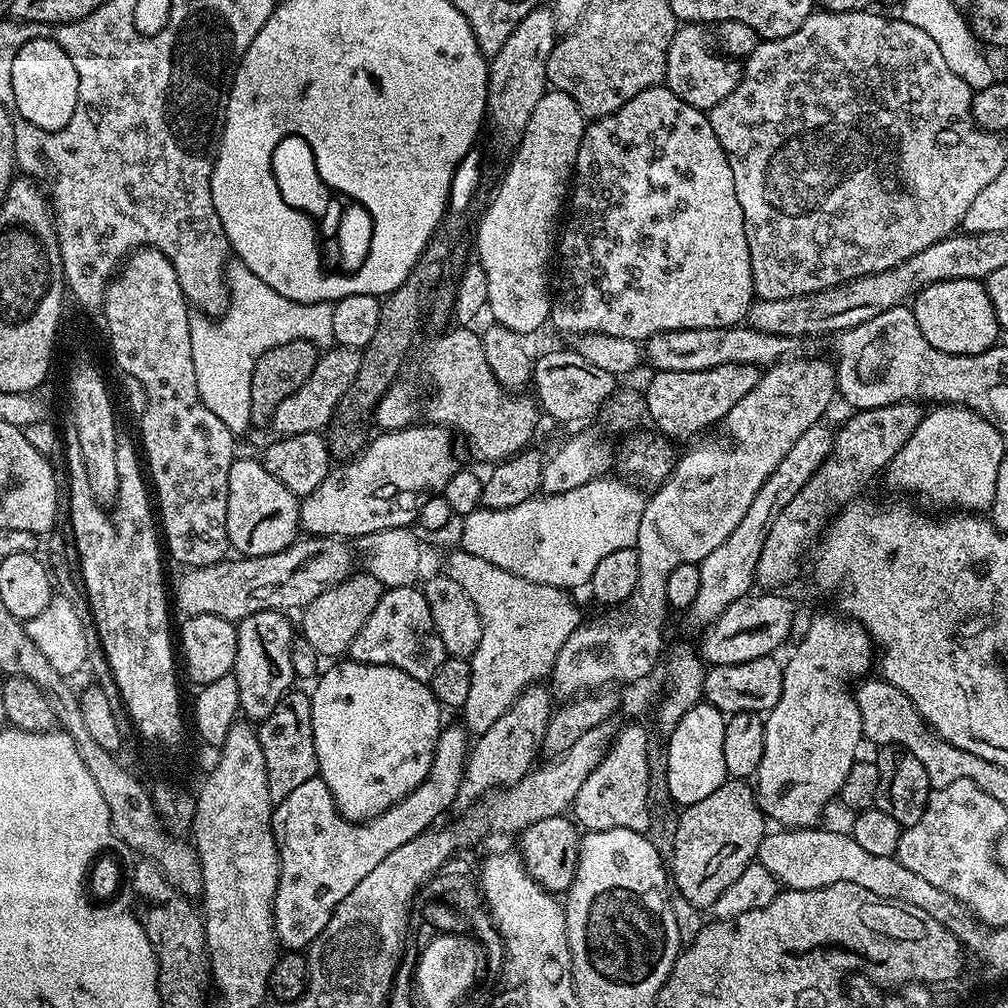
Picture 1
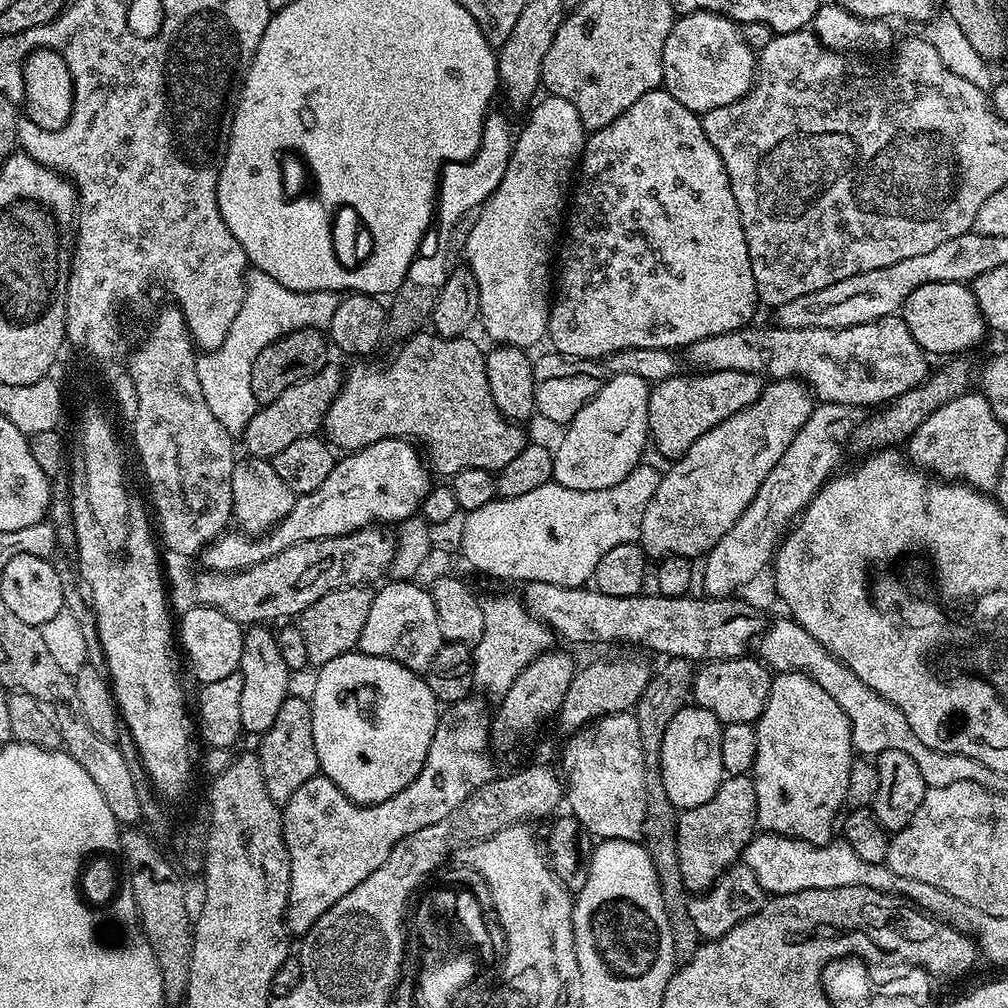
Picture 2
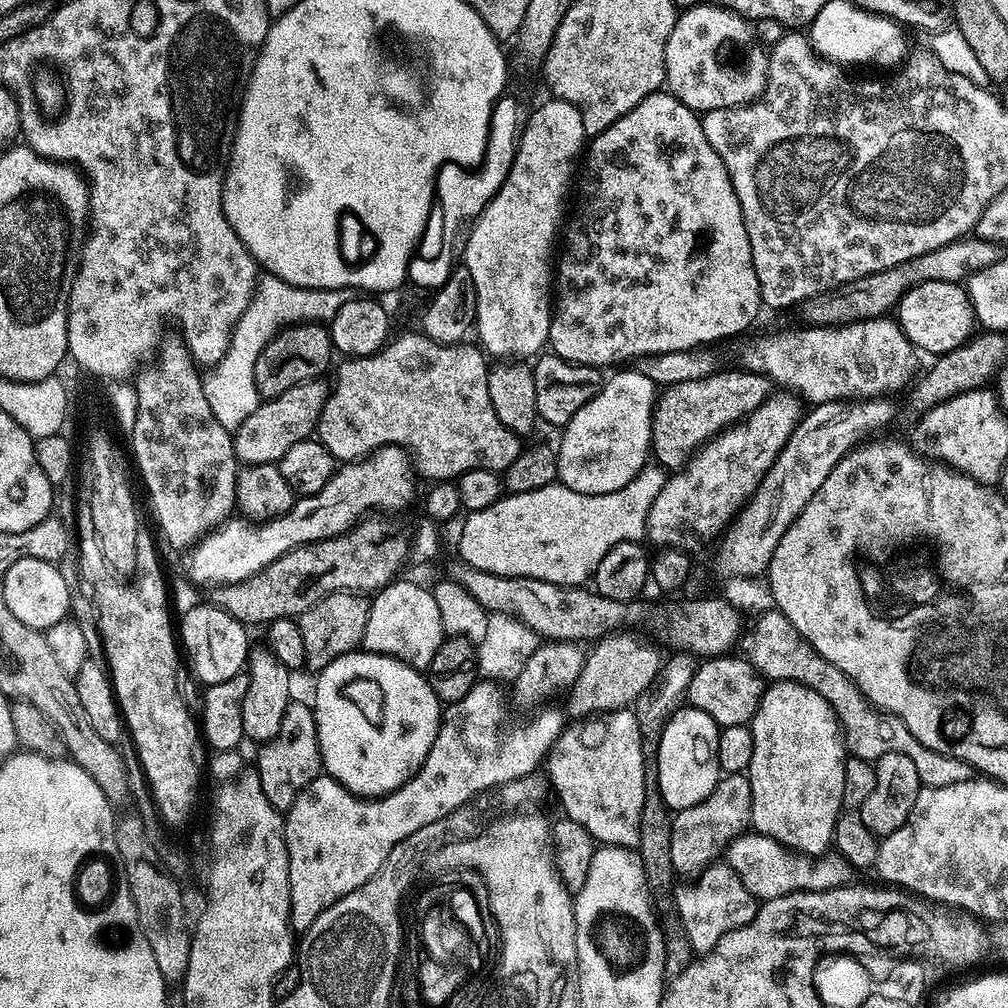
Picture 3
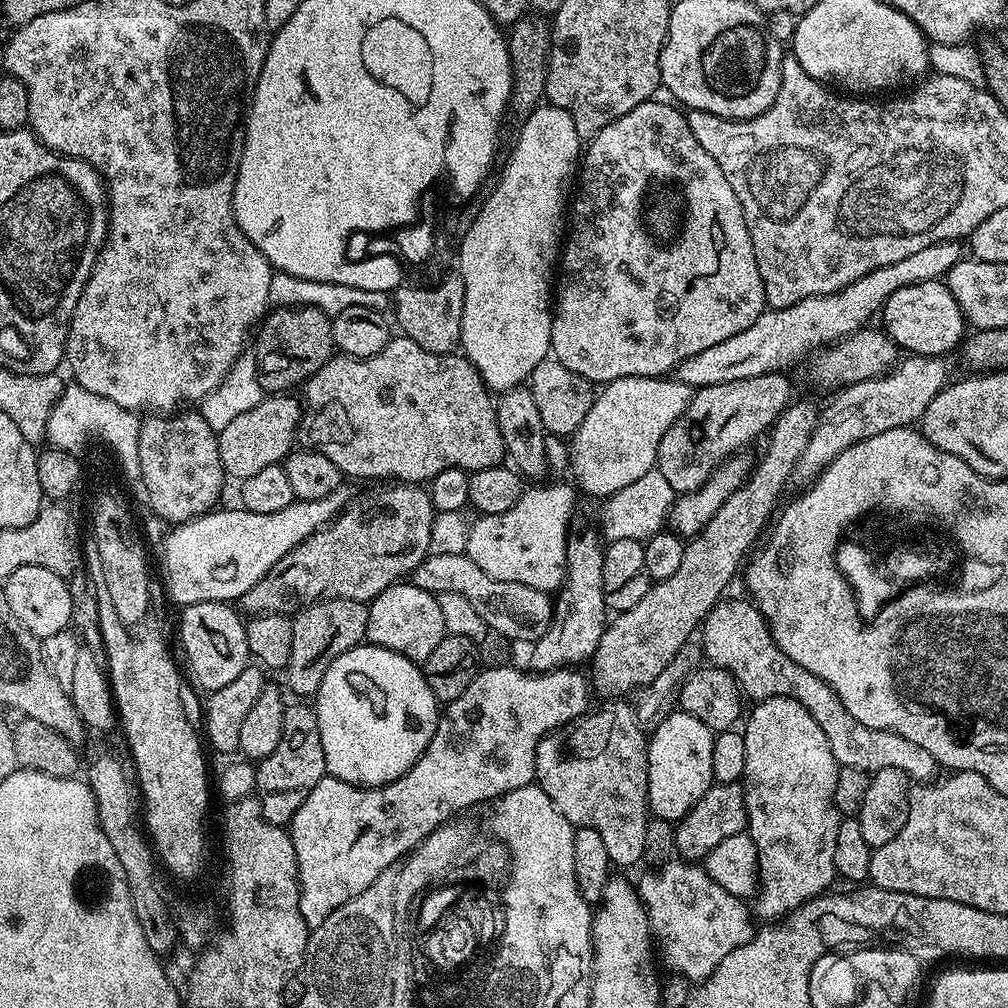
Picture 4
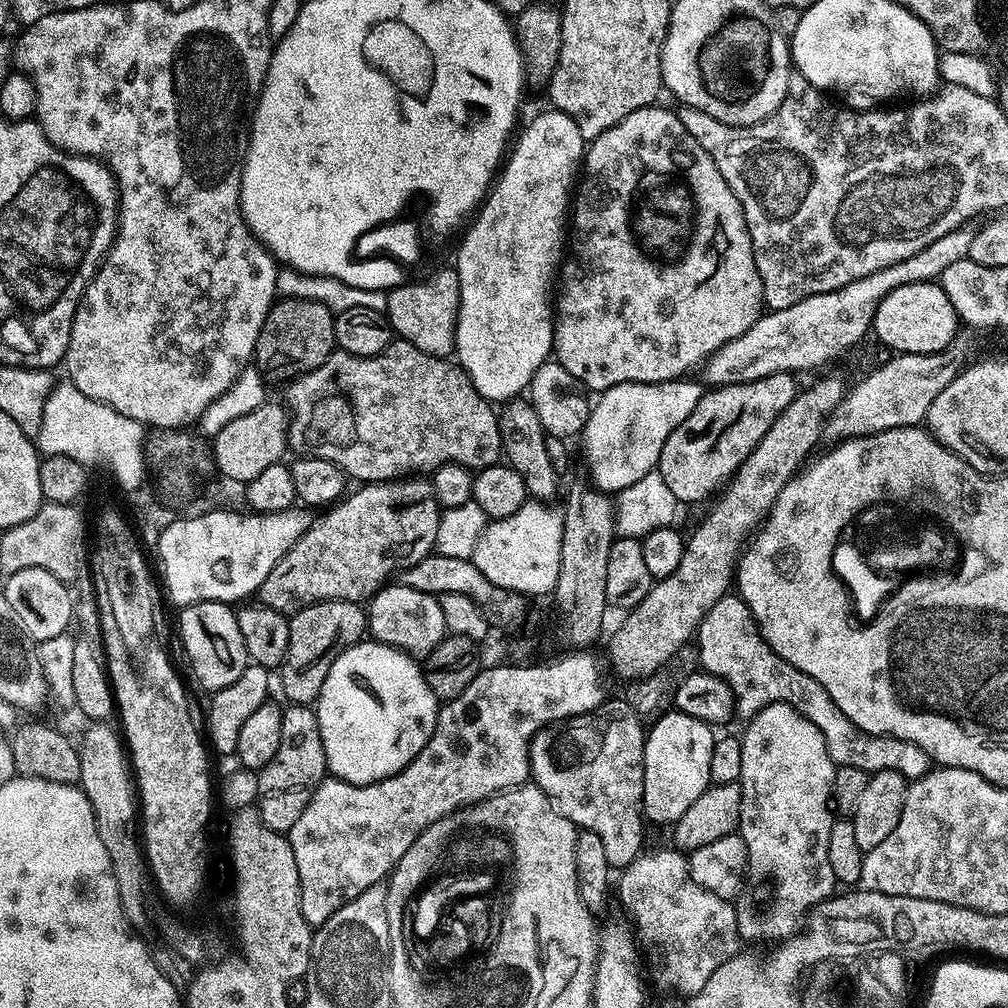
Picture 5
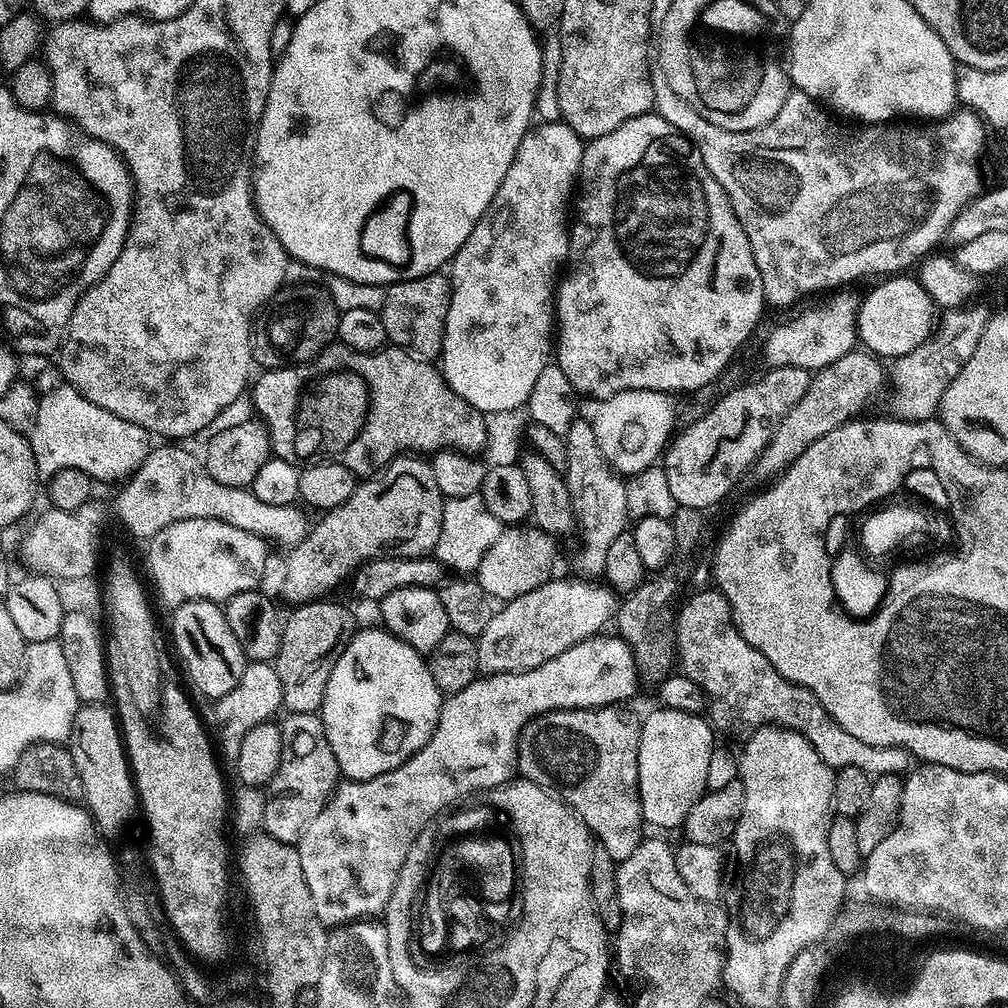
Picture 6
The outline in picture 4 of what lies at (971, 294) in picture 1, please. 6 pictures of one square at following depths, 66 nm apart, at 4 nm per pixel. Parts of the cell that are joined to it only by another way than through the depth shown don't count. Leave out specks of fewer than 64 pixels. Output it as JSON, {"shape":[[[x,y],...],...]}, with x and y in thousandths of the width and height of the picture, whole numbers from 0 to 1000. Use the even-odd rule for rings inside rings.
{"shape":[[[932,277],[901,283],[887,290],[875,307],[876,328],[880,329],[890,346],[907,353],[937,353],[957,336],[958,318],[939,281]]]}

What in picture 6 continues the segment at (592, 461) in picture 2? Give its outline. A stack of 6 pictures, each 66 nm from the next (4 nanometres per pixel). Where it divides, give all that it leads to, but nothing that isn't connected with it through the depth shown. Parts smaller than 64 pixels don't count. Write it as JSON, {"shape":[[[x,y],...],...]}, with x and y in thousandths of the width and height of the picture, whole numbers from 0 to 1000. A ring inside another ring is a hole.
{"shape":[[[615,388],[592,400],[587,426],[598,452],[617,472],[628,472],[652,459],[671,423],[671,399],[666,390],[655,388]]]}

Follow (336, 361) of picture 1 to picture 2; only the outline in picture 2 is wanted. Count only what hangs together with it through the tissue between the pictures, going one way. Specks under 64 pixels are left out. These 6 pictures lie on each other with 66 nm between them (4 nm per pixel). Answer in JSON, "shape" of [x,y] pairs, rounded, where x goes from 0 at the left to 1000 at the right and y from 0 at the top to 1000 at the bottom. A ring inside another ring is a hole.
{"shape":[[[326,359],[317,369],[280,387],[272,399],[255,404],[240,434],[242,444],[246,447],[243,449],[250,454],[269,454],[284,446],[284,442],[296,438],[296,435],[314,432],[320,426],[323,407],[327,407],[331,395],[336,391],[341,374],[339,365],[337,369],[333,359]]]}

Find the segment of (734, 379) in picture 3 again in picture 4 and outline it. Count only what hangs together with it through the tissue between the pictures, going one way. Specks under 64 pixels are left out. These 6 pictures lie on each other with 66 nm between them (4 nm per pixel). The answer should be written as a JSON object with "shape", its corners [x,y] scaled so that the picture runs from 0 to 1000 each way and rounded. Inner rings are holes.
{"shape":[[[771,367],[748,375],[716,379],[712,383],[700,383],[688,388],[687,397],[681,403],[680,409],[657,431],[656,438],[653,439],[650,463],[655,466],[662,478],[665,478],[671,490],[692,486],[723,452],[737,445],[734,444],[737,440],[742,440],[749,433],[755,430],[756,433],[763,428],[788,393],[786,381],[778,373],[781,372]]]}

